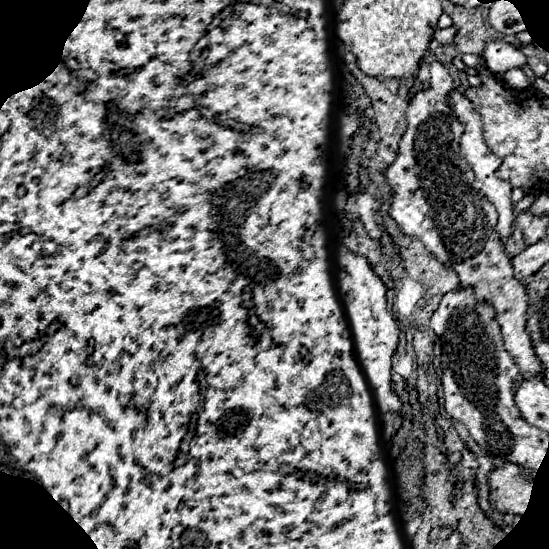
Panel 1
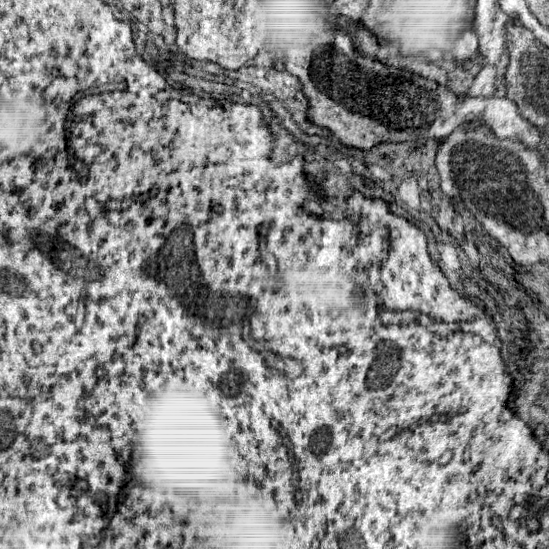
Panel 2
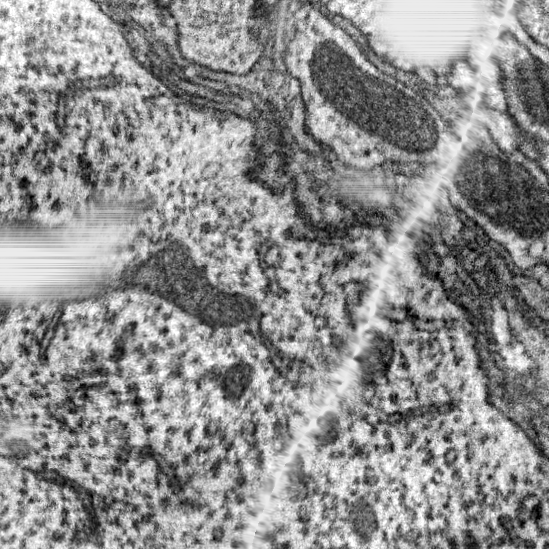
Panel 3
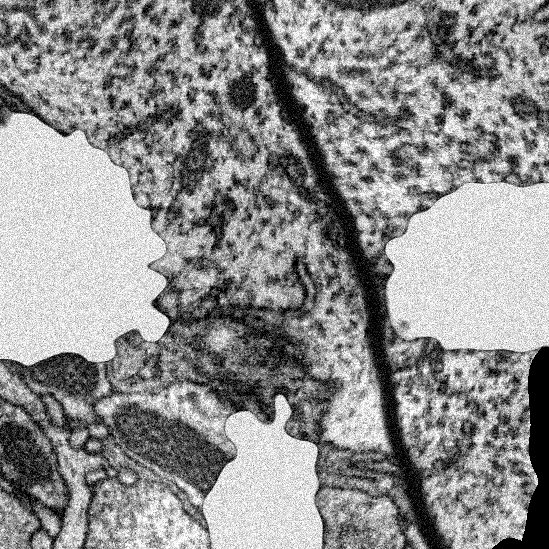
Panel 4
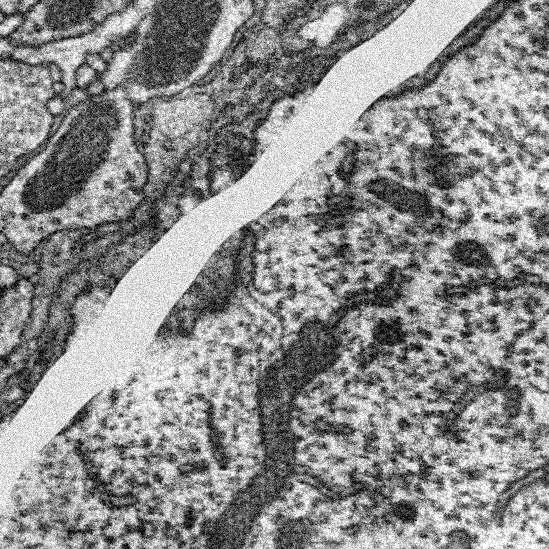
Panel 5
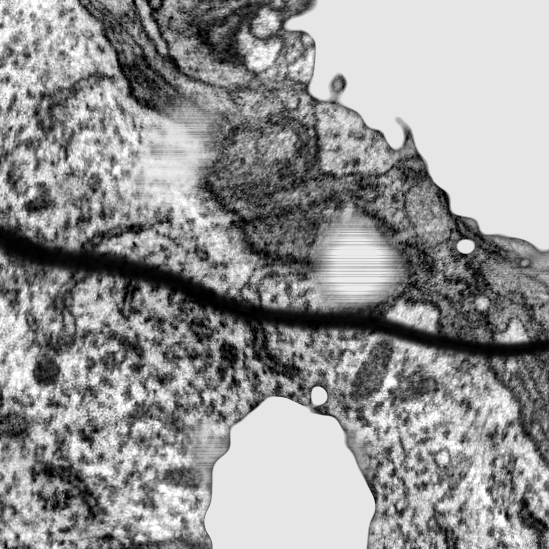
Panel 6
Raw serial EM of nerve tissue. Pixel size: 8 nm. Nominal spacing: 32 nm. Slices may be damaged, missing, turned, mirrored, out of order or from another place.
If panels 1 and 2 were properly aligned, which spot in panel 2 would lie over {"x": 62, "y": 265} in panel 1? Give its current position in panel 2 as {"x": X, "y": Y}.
{"x": 106, "y": 395}

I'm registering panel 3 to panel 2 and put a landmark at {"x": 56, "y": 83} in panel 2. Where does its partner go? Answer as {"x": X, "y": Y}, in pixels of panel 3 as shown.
{"x": 42, "y": 75}

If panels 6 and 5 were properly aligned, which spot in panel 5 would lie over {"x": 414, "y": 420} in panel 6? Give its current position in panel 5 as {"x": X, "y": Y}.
{"x": 467, "y": 165}

